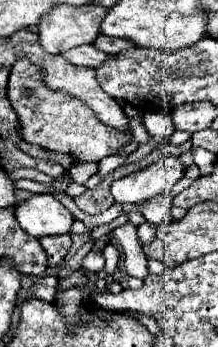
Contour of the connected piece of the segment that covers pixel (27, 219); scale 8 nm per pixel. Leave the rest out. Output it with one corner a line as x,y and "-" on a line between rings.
32,195
24,201
20,201
16,207
16,219
22,225
22,229
34,237
46,237
46,235
62,235
70,233
72,227
72,213
56,201
52,195

